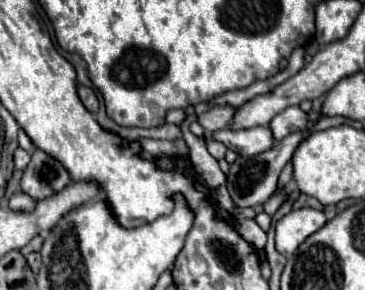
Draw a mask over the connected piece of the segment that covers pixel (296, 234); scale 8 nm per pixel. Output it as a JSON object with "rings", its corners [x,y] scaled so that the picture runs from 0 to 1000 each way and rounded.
{"rings":[[[849,714],[795,728],[756,769],[756,866],[795,886],[816,859],[816,845],[844,810],[871,797],[888,769],[893,769],[893,748],[882,728],[866,728]]]}

